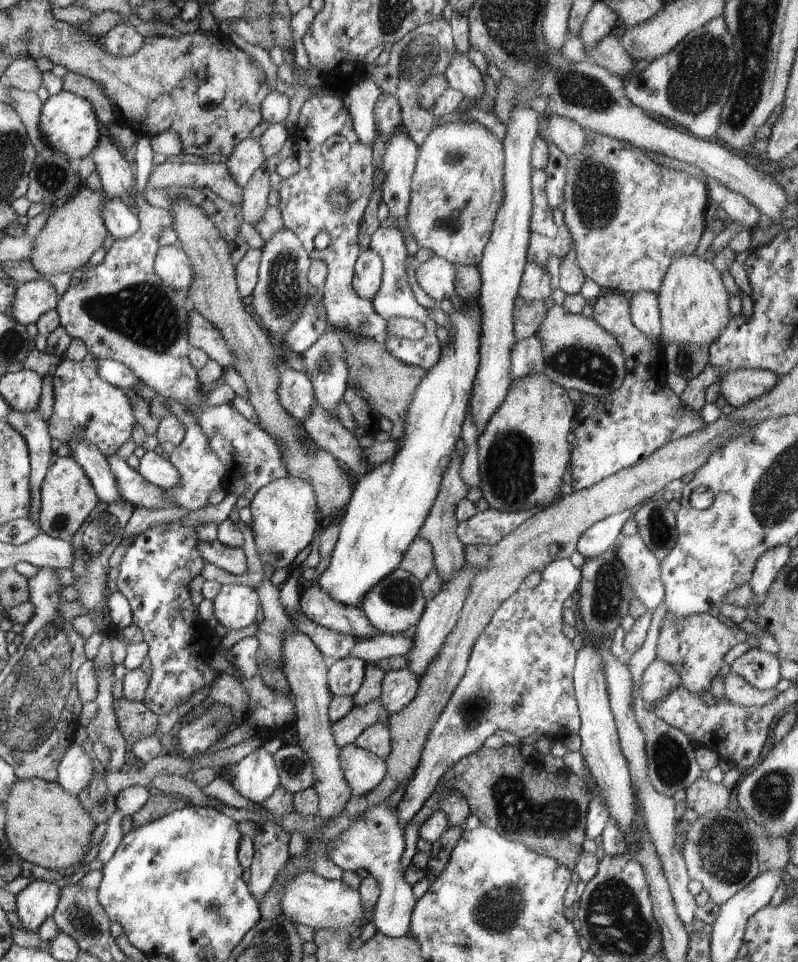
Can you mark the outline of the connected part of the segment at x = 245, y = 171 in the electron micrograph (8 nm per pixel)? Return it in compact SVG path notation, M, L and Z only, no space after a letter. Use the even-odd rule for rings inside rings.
M251 137L239 142L227 158L226 166L235 181L243 188L257 168L266 162L258 139Z

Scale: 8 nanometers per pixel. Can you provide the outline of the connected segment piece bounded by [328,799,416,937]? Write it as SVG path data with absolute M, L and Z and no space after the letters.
M388 799L374 808L365 811L363 816L350 825L335 841L331 841L328 858L344 871L365 868L378 879L380 894L373 908L371 921L378 933L389 937L401 937L411 930L411 912L416 900L412 887L406 882L400 859L404 854L404 827L397 821L395 810L387 806Z

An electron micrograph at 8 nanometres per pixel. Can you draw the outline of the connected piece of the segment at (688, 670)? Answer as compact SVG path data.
M700 613L677 617L666 615L663 618L663 626L660 630L657 642L656 656L663 661L668 661L674 670L680 675L681 685L690 692L703 693L711 688L712 679L722 668L724 655L736 644L748 642L749 646L755 648L758 644L756 636L748 634L740 627L731 628L718 617L709 613Z

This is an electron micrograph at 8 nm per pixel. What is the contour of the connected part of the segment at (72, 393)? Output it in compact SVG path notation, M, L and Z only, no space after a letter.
M90 352L81 361L60 359L52 378L55 397L48 428L50 436L62 443L76 437L89 440L107 457L116 454L132 436L137 420L124 390L98 376L95 360Z

